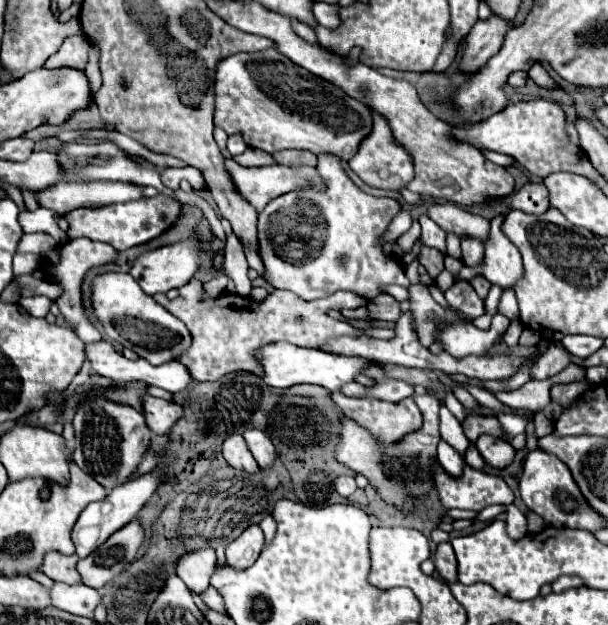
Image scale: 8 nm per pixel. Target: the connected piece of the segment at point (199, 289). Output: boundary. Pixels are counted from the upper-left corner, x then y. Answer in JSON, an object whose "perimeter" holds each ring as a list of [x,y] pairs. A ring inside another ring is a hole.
{"perimeter":[[[199,279],[189,281],[185,287],[179,289],[179,297],[175,299],[167,299],[165,293],[157,293],[155,295],[157,303],[163,305],[165,309],[169,309],[169,313],[173,313],[175,317],[179,317],[191,331],[193,335],[193,345],[179,357],[179,361],[183,365],[187,365],[187,369],[193,373],[195,381],[217,381],[223,375],[231,373],[231,371],[251,371],[261,375],[261,361],[257,359],[257,351],[263,349],[269,343],[277,343],[277,341],[289,341],[293,345],[301,345],[301,347],[319,347],[323,343],[327,343],[333,337],[363,337],[365,333],[333,319],[331,315],[327,315],[321,309],[319,301],[305,301],[301,297],[297,297],[291,291],[273,291],[269,293],[263,301],[253,301],[251,297],[241,297],[237,293],[219,293],[217,297],[209,297],[203,283]]]}

